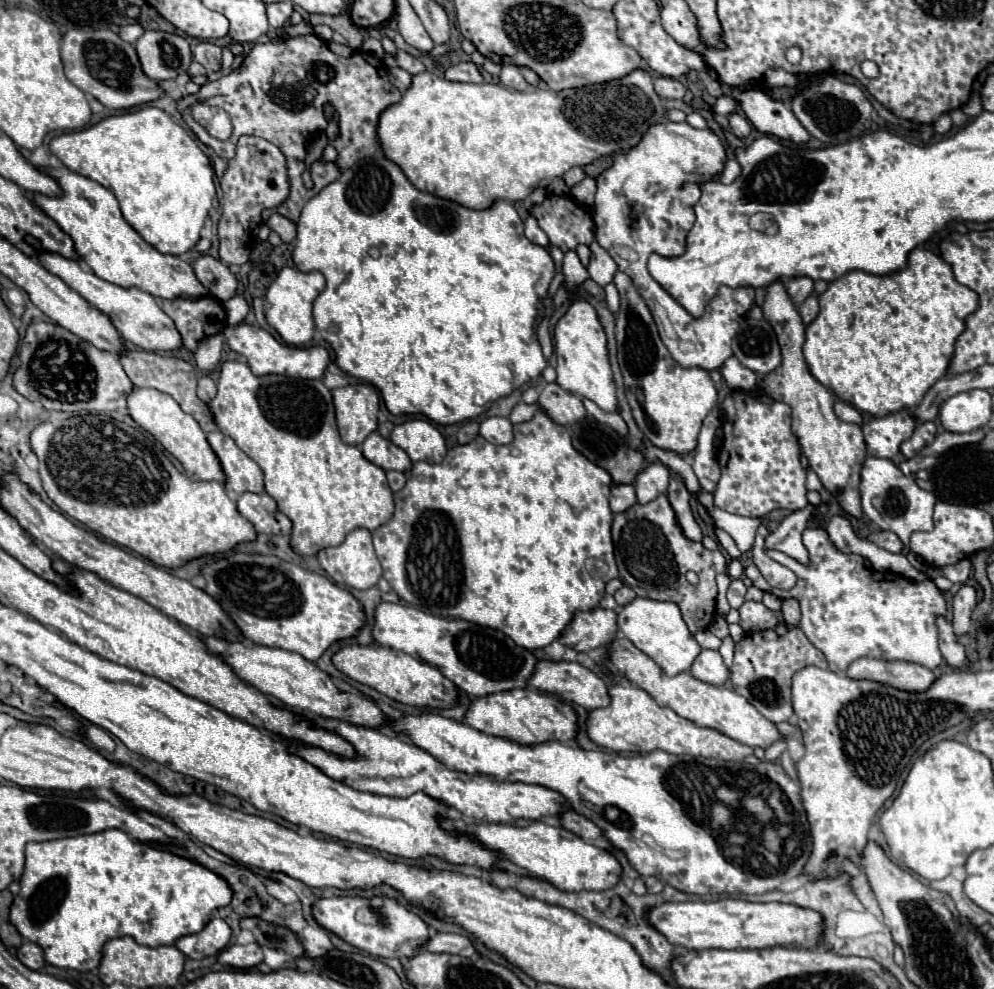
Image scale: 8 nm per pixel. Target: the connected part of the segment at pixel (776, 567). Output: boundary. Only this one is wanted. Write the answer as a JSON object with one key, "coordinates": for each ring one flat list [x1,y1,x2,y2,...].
{"coordinates":[[759,526,757,536,755,536,755,544,753,544,753,560,755,566,761,570,763,578,773,586,773,588,781,588,781,590,789,590,793,588,793,584,797,582,797,576,793,576,793,572,789,572,785,566,781,564,771,564,771,558,767,558,765,548,763,548,763,540,767,536,767,528]]}

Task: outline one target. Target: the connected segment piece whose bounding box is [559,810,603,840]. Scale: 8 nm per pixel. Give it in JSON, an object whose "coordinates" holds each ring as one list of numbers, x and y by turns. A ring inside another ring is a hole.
{"coordinates":[[567,810,565,814,561,814,559,818,561,826,575,832,577,836,581,836,583,840,595,840,595,838,603,838,603,830,591,822,587,816,575,812,575,810]]}

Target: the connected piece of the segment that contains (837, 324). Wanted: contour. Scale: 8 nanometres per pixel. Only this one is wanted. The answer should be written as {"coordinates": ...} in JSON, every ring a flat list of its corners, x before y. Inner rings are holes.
{"coordinates":[[915,248,911,254,909,254,909,260,907,260,907,266,903,270,897,270,893,274,887,274,887,276,871,276,867,272,861,272,861,270,855,270,855,272,849,272,833,282,829,282,829,288,819,296,819,316,805,328,805,346,803,346,803,354,805,354,805,362,809,366,809,372,825,386,829,388,831,392,835,392,839,396,839,400,855,406,857,410,865,412,865,414,871,414,871,416,887,416,887,414,893,414,901,408,911,408,911,406,917,406,921,400,923,400,923,394,939,380,945,376,947,372,947,364,953,356,953,350,955,350,955,340,957,336,963,332,965,328,965,316,969,316,971,312,975,312,977,308,977,294,973,290,969,290,967,286,961,286,955,276,953,276,953,270,951,266,937,254,929,252,929,250,923,250,923,248]]}

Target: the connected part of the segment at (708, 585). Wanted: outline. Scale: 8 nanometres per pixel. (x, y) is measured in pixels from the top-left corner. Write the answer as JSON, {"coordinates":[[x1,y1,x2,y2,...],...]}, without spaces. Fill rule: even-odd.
{"coordinates":[[665,494,657,496,649,504,635,504,627,512,623,512,625,520,619,520,615,514,615,524,613,524,613,544,615,544,615,560,619,566,619,576,623,578,625,584,635,588,637,596,641,598,651,598,651,600,669,600,675,602,681,608,683,620,689,626,691,634,697,634,699,630,707,628,713,618,715,618,715,598,717,598,717,586,715,586,715,574,723,572,727,568,727,560,721,554,721,550,707,550,701,542,689,540,683,532,681,526,677,524,677,516,669,504,669,498],[693,570,699,576,699,584,689,584,685,574]]}

